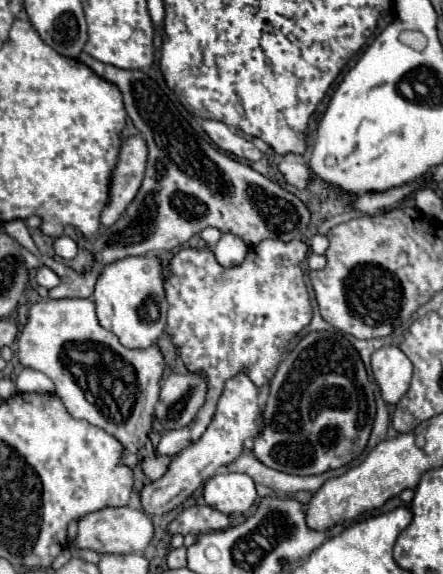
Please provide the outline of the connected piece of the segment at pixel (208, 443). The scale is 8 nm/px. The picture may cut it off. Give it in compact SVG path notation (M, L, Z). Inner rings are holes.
M239 372L237 376L233 376L225 382L223 394L219 396L213 420L207 426L205 434L197 442L189 444L187 448L183 448L179 454L175 454L171 458L171 466L161 480L151 482L141 490L141 508L147 514L153 516L153 514L171 512L181 502L185 502L205 480L215 476L219 468L225 468L237 456L241 456L243 442L249 438L255 438L263 428L261 392L263 392L263 388L255 386L245 372Z

